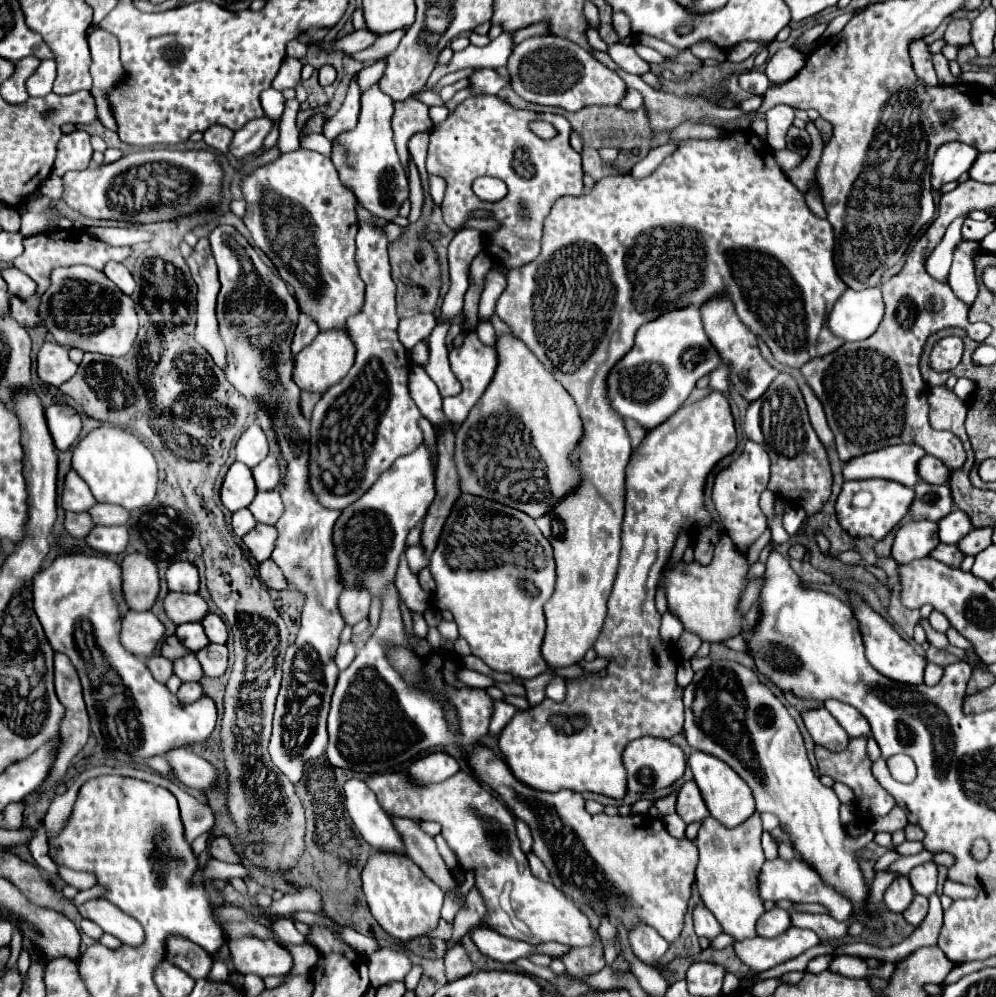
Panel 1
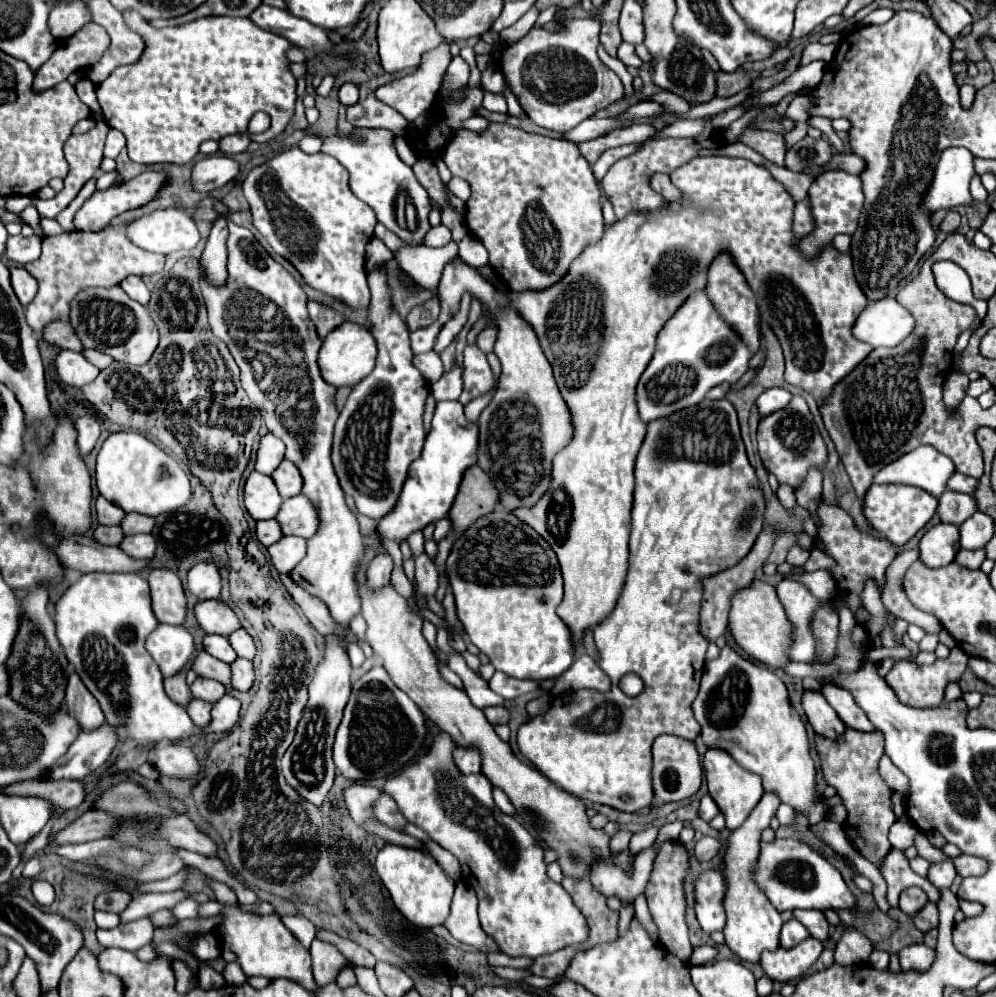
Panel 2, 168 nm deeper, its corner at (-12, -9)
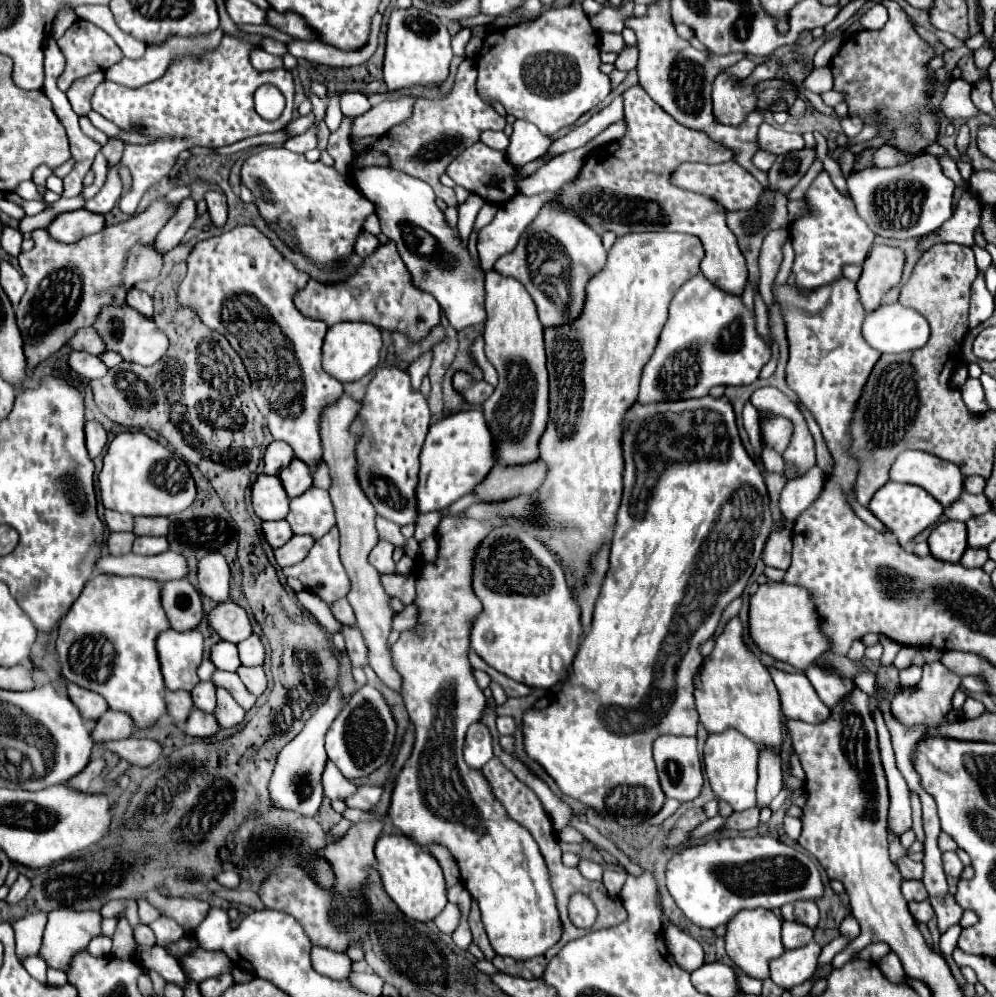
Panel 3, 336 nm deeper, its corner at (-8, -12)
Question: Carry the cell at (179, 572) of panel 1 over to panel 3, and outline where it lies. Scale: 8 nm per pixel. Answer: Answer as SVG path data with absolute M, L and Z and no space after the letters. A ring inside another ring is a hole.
M211 552L199 562L199 590L215 602L225 602L229 598L231 570L223 554Z

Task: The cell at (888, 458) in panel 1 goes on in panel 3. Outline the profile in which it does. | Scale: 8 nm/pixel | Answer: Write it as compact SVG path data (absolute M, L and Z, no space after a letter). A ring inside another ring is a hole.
M905 450L891 468L893 482L917 484L943 506L951 506L963 494L963 474L947 460L919 450Z

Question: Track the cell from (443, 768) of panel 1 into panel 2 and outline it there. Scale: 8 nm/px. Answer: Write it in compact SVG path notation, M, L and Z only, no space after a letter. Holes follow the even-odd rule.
M457 747L457 749L453 751L453 761L455 761L457 769L459 769L463 775L471 775L471 773L479 773L479 771L481 771L481 761L479 761L477 749Z

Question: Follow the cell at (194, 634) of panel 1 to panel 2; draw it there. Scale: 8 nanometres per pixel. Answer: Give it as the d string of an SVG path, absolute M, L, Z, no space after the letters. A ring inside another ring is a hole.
M205 635L203 637L203 649L223 663L233 663L237 657L235 651L231 649L227 637L223 637L223 635Z

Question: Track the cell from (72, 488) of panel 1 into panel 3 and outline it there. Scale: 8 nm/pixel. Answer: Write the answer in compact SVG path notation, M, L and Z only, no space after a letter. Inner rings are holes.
M105 510L105 522L109 526L111 532L133 532L133 516L131 514L121 514L121 512L113 512L113 510Z

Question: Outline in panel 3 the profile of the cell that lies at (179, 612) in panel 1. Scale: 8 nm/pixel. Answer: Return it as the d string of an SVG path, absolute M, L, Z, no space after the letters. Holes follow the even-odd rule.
M223 602L213 612L209 612L209 624L227 642L243 642L253 634L251 620L247 612L235 602Z

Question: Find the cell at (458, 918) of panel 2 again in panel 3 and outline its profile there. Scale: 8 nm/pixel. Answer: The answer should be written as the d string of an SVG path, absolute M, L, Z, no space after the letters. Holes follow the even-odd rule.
M449 902L449 904L441 910L441 914L435 918L435 926L437 926L441 932L445 932L445 934L453 934L453 930L457 928L457 924L459 924L459 908Z

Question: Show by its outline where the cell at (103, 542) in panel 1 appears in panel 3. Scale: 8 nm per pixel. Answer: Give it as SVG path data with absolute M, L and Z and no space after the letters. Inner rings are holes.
M137 536L133 542L135 554L161 554L169 548L169 542L163 536Z

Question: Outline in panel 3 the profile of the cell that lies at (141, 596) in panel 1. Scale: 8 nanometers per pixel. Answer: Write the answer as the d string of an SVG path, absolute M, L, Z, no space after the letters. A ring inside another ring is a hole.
M171 580L163 584L163 608L171 622L171 628L179 632L195 630L205 612L203 612L203 598L195 586L187 580Z

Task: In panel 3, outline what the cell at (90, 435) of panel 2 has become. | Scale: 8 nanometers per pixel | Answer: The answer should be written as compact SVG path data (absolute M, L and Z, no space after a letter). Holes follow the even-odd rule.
M87 422L85 424L85 436L87 436L87 450L91 458L97 458L105 444L107 444L107 432L99 422Z

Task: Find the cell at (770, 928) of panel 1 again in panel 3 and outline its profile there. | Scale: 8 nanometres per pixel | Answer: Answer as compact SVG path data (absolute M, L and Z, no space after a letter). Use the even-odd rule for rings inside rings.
M783 922L783 946L799 948L813 940L813 930L799 922Z

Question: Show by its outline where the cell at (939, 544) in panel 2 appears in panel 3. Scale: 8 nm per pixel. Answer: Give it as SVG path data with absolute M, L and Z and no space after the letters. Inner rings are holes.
M945 520L929 536L931 554L945 562L959 562L967 550L967 528L963 522Z

